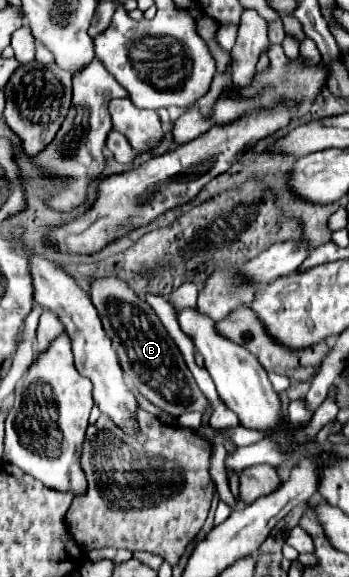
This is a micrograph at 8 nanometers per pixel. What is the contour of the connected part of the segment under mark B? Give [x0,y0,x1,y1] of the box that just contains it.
[90,278,210,418]

